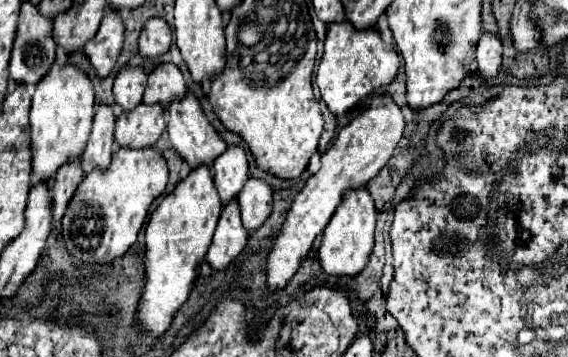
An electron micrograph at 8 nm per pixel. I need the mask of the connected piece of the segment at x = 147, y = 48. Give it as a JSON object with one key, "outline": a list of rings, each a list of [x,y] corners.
{"outline":[[[151,17],[139,37],[139,53],[147,57],[159,57],[163,55],[173,39],[173,31],[161,17]]]}

